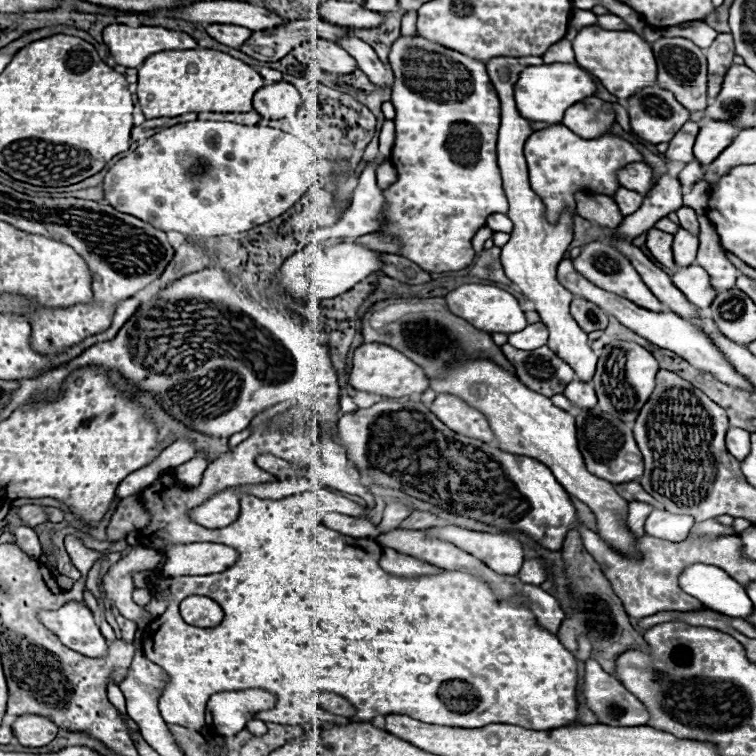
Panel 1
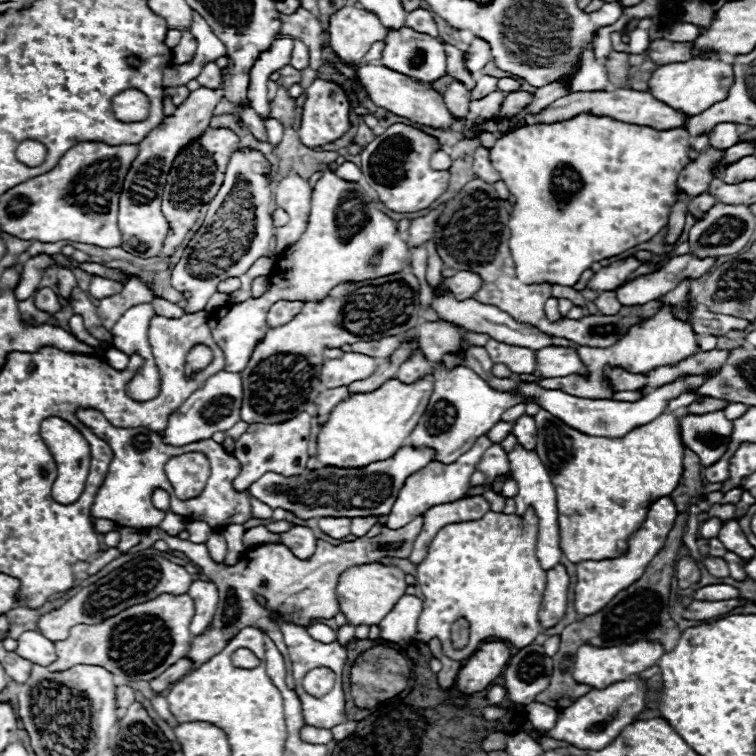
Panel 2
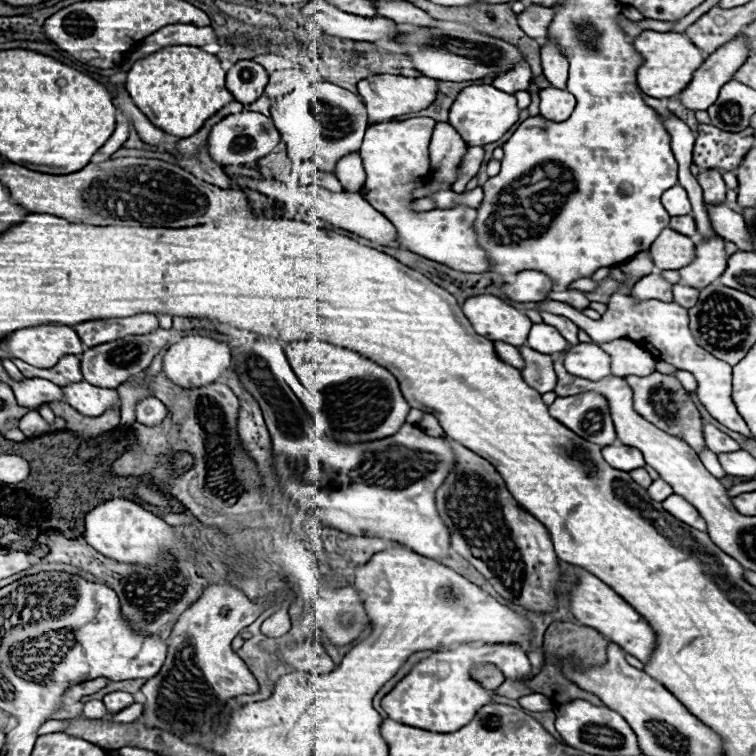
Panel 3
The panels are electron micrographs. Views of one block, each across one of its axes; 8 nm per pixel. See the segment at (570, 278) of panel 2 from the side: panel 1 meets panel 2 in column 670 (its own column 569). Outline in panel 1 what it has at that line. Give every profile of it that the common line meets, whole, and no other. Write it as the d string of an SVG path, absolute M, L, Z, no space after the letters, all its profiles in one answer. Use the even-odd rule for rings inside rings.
M562 124L536 130L528 138L524 152L528 160L532 190L536 190L536 194L546 204L546 214L550 222L556 222L564 208L570 208L574 212L576 192L596 190L598 194L614 196L614 192L620 188L620 184L616 182L616 170L630 162L642 162L642 156L636 152L636 148L618 136L604 134L594 140L584 140Z

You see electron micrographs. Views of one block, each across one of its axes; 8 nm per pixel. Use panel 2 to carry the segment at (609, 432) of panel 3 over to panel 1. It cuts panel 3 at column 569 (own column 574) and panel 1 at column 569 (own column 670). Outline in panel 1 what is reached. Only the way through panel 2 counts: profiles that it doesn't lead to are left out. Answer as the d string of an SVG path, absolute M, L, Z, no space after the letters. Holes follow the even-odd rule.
M572 380L566 390L564 396L580 410L590 410L596 406L596 392L594 386L590 382L580 382L580 380Z

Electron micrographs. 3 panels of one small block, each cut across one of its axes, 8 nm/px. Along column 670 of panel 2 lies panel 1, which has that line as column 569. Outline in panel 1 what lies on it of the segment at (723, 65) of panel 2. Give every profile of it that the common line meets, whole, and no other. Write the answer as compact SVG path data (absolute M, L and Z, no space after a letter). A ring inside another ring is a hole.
M542 64L542 66L528 66L528 70L520 72L520 80L518 80L516 86L514 86L514 98L516 98L516 104L518 104L520 114L524 114L524 118L528 118L528 120L532 120L532 122L548 122L548 124L558 124L558 122L562 122L564 112L566 112L572 104L576 104L576 102L580 102L580 100L584 100L584 98L588 98L588 96L594 96L594 94L596 94L596 82L592 80L592 76L590 76L586 70L582 70L582 68L576 66L576 64Z

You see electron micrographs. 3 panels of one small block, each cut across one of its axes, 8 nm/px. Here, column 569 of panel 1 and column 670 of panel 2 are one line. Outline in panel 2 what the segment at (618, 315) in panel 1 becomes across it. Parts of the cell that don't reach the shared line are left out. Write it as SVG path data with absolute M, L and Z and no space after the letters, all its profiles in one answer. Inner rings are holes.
M682 254L670 258L662 270L636 276L616 288L616 296L624 306L646 304L664 296L668 290L676 288L684 278L700 278L716 264L716 258L696 258L694 254Z

